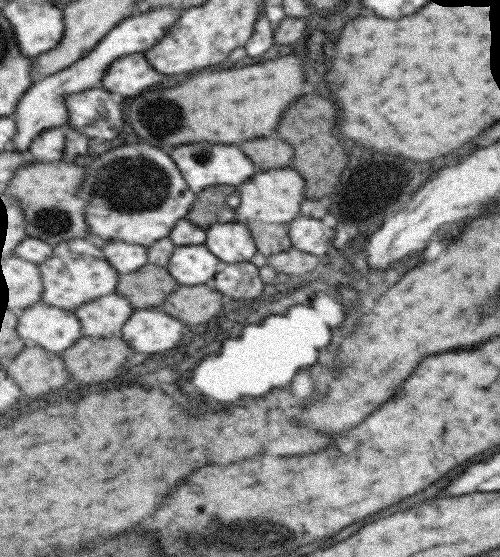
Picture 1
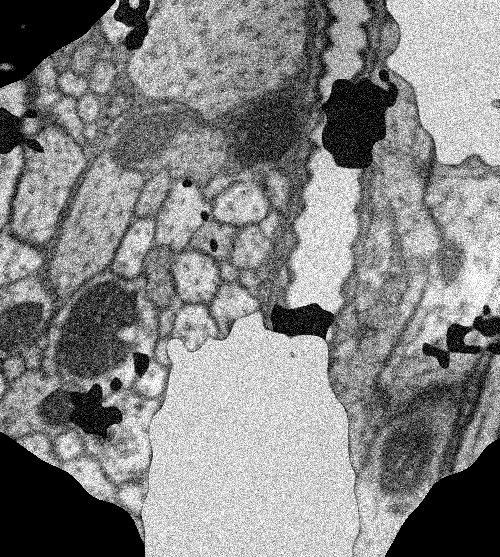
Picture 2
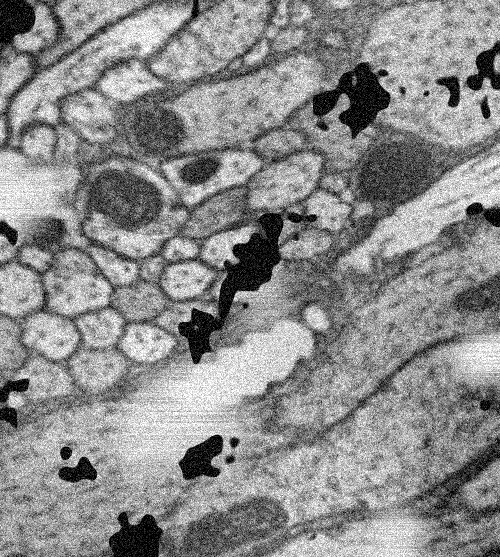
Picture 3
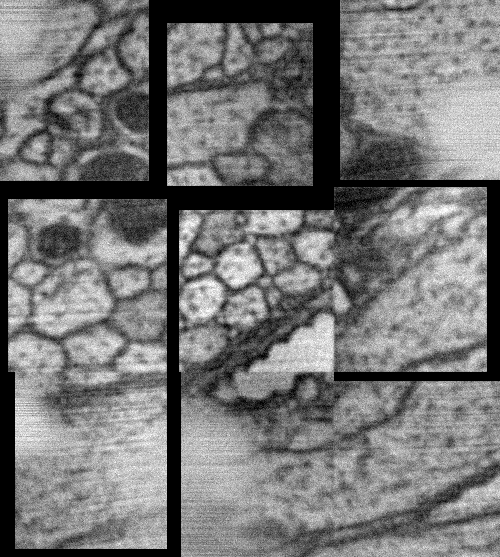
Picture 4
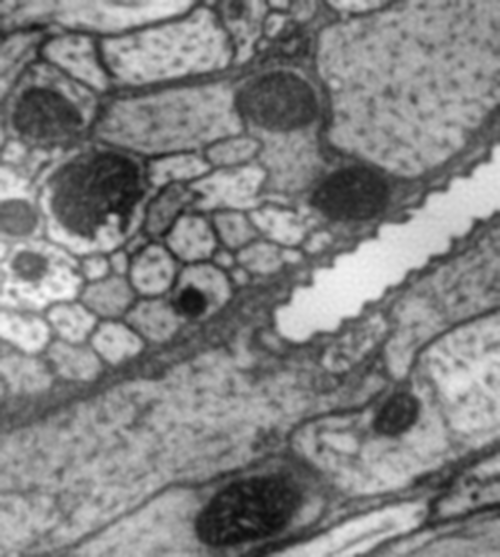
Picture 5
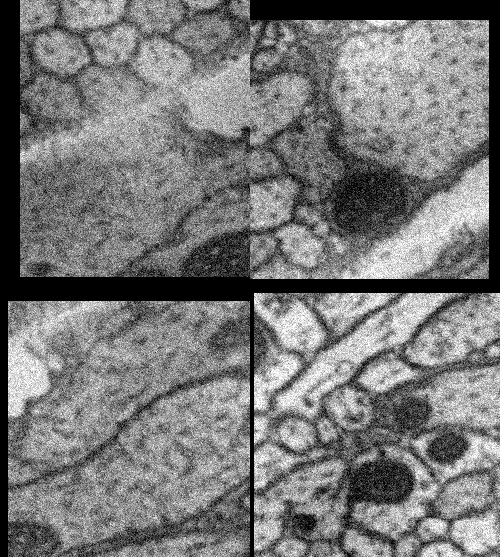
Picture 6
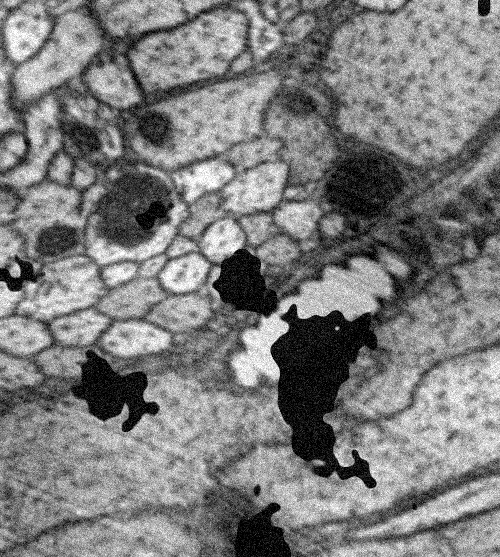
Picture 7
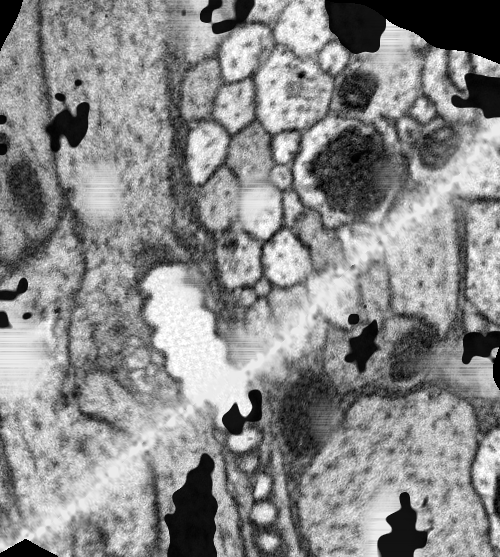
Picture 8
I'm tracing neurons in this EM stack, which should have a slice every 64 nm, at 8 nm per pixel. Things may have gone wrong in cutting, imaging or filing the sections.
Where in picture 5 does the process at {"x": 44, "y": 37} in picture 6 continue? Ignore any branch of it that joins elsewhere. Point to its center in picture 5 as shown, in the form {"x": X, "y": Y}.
{"x": 30, "y": 334}

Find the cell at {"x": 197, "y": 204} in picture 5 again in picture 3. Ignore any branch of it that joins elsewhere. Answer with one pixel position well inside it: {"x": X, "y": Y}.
{"x": 293, "y": 180}

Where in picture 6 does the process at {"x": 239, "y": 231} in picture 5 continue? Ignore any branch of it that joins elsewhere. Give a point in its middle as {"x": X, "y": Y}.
{"x": 254, "y": 249}

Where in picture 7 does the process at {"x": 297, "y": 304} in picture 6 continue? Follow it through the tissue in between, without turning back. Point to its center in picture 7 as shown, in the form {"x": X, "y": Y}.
{"x": 27, "y": 31}

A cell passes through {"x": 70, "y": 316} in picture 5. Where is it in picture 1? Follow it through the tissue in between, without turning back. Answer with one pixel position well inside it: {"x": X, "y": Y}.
{"x": 104, "y": 318}

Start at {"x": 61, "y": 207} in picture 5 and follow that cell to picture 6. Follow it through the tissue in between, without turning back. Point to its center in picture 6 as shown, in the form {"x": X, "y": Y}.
{"x": 391, "y": 489}

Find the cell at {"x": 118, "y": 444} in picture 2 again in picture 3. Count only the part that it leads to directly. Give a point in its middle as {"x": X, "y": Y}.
{"x": 78, "y": 285}

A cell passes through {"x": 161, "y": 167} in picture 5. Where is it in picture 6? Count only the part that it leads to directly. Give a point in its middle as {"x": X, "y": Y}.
{"x": 462, "y": 451}

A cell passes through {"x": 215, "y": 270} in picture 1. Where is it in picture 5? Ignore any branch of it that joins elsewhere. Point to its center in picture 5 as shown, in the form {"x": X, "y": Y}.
{"x": 156, "y": 269}

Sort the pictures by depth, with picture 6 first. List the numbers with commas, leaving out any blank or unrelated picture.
6, 3, 1, 4, 7, 8, 2, 5

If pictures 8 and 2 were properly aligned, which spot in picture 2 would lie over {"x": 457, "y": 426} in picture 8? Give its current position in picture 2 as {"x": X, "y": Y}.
{"x": 149, "y": 51}

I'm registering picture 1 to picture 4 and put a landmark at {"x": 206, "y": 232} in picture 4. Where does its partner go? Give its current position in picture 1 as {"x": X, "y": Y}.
{"x": 194, "y": 209}

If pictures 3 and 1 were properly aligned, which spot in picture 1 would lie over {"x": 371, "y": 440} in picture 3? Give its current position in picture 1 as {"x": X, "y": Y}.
{"x": 385, "y": 442}

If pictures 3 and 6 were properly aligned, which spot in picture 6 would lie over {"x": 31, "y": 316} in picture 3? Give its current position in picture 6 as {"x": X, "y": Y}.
{"x": 36, "y": 37}

